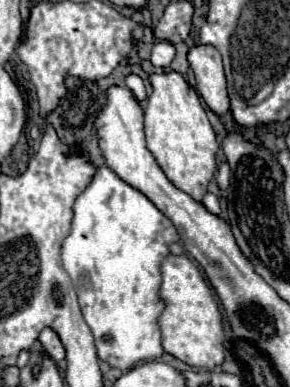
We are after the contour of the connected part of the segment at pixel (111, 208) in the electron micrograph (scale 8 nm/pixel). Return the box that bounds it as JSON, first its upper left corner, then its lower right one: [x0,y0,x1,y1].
[62,165,180,371]

